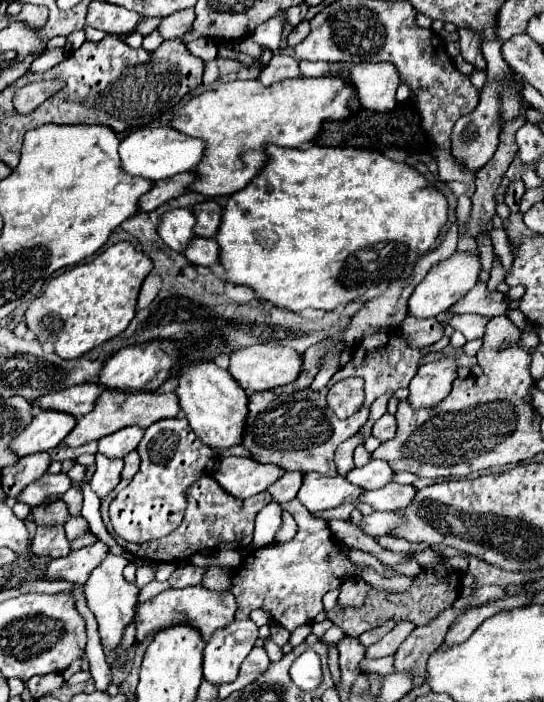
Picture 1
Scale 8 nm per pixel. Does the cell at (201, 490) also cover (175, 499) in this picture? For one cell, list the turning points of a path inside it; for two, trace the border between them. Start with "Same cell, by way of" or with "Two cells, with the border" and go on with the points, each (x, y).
Two cells, with the border (117, 537), (131, 543), (146, 543), (170, 535), (183, 521), (188, 504), (188, 494), (186, 494), (188, 488), (202, 478), (202, 476), (213, 475)

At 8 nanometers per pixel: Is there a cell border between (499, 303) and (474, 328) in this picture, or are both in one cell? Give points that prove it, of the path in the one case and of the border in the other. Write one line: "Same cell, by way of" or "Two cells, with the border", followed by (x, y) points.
Two cells, with the border (450, 311), (450, 315), (452, 317), (454, 317), (455, 315), (472, 313), (479, 314), (488, 318)

